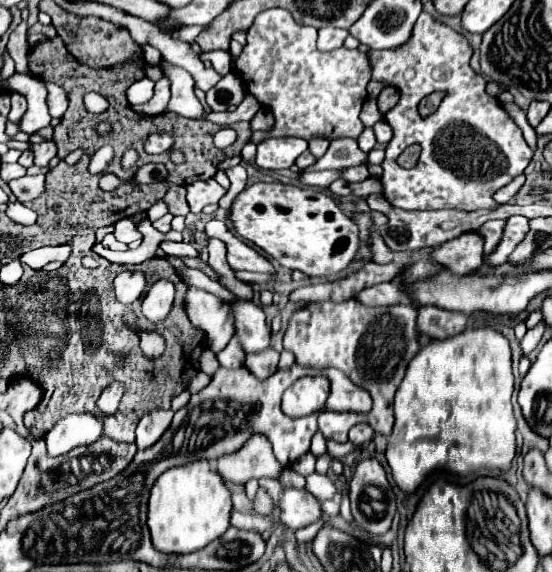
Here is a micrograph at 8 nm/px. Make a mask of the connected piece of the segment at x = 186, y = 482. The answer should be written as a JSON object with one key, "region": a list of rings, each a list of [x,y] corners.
{"region":[[[195,460],[193,464],[169,468],[157,478],[157,482],[151,488],[147,526],[151,530],[153,546],[165,554],[189,554],[201,550],[229,528],[229,518],[231,518],[231,492],[209,460]]]}

